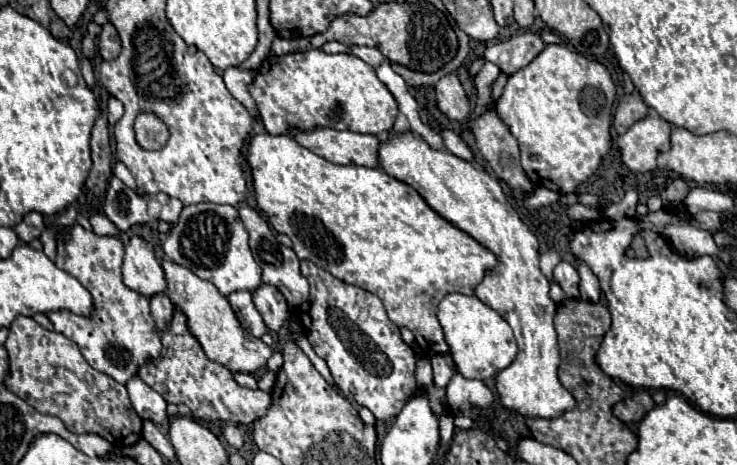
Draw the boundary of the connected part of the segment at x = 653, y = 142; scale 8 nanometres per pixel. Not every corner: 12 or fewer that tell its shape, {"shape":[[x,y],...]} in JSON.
{"shape":[[662,118],[632,124],[616,138],[632,172],[656,170],[670,148],[672,126]]}

